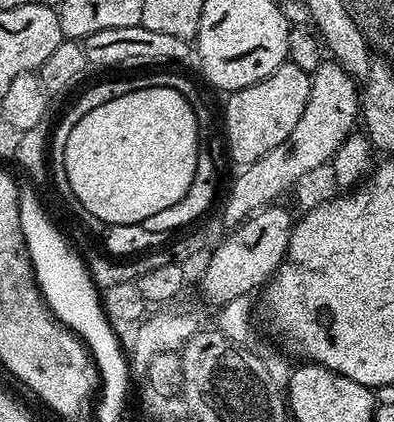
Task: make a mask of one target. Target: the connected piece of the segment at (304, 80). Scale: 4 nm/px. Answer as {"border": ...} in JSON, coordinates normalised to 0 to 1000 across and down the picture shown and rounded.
{"border":[[[726,147],[698,173],[647,201],[589,218],[571,244],[571,329],[581,336],[581,367],[602,391],[629,391],[657,382],[698,344],[718,344],[734,329],[739,306],[759,277],[769,277],[769,249],[784,227],[787,171],[759,164],[759,154]]]}

